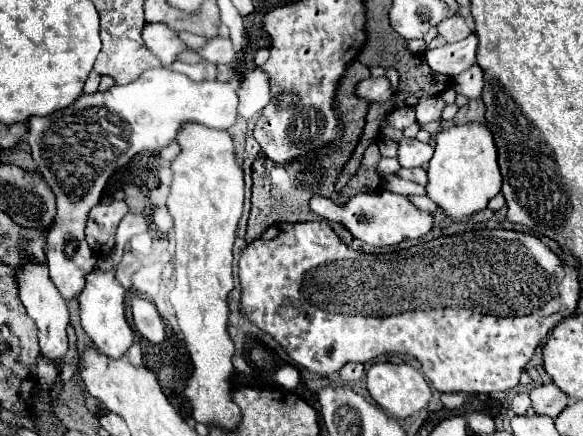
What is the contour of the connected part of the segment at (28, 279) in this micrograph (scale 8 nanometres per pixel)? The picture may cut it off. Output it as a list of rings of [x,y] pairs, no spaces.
[[[27,262],[19,270],[19,298],[27,308],[27,314],[33,318],[39,330],[39,348],[41,356],[59,364],[59,360],[67,354],[67,326],[69,326],[69,310],[55,284],[49,280],[49,272],[45,264]]]

